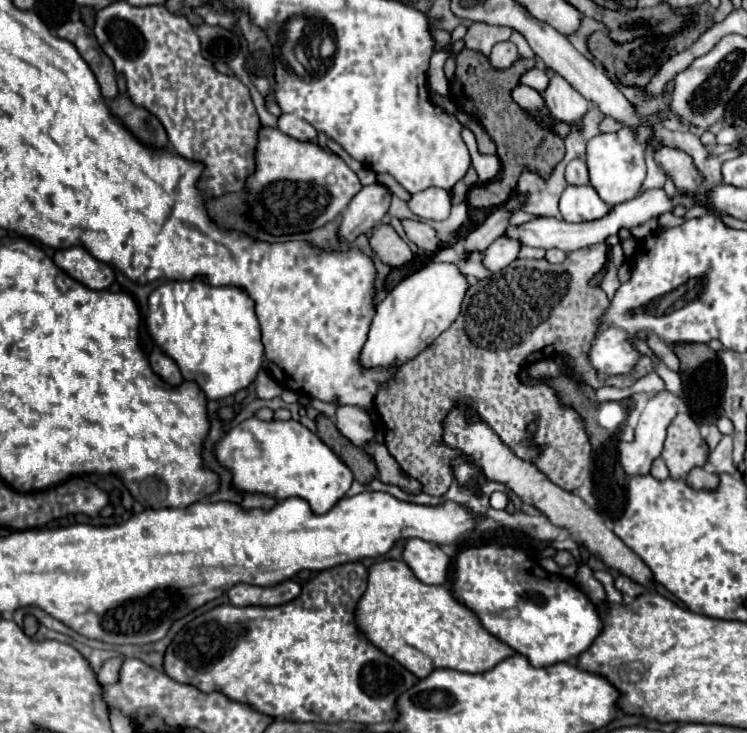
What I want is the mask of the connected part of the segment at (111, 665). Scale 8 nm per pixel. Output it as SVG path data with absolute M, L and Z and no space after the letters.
M109 658L109 660L105 660L103 666L101 666L101 670L97 672L97 680L101 684L113 684L113 682L117 682L121 660L123 658Z

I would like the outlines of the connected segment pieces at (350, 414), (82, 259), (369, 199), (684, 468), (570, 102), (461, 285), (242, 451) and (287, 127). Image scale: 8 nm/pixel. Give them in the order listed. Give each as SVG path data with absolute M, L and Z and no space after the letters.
M337 406L335 410L335 424L337 430L351 440L355 446L363 446L365 442L373 440L375 428L369 414L359 406Z
M71 246L65 250L57 250L53 262L67 272L77 282L85 284L91 290L105 290L115 280L113 268L97 258L93 258L83 246Z
M383 184L363 186L361 192L353 196L345 212L341 214L337 238L339 242L355 242L357 236L371 232L381 224L391 202L391 192Z
M677 414L669 428L661 452L673 480L685 480L693 468L703 468L709 458L709 446L699 434L697 422L689 414Z
M557 74L551 76L551 84L549 84L549 88L543 92L543 96L545 96L547 108L551 110L551 114L553 114L557 120L569 124L571 128L577 126L577 124L581 124L583 116L585 116L587 110L589 110L587 100L585 100L579 92L575 92L575 90L573 90L561 76L557 76Z
M429 262L425 268L401 280L377 306L359 364L363 368L401 368L413 360L459 316L465 290L467 280L463 274L453 264L441 262Z
M247 418L235 424L215 444L215 458L231 472L235 490L243 494L265 494L275 500L303 498L309 502L313 514L329 512L353 482L353 474L337 454L299 420L263 422L259 418Z
M281 114L279 130L295 140L301 140L301 142L317 142L315 128L295 114Z

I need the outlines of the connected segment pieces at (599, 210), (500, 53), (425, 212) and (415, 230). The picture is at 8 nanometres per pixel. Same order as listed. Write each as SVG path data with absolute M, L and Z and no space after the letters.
M567 186L559 210L563 214L565 222L591 222L605 218L611 212L611 206L607 206L593 186Z
M497 42L489 54L489 62L497 70L509 68L517 58L519 58L519 54L517 54L517 46L513 42Z
M427 188L411 196L409 210L423 220L445 220L451 208L451 194L443 188Z
M401 220L407 238L421 248L423 252L435 252L441 246L441 240L437 236L437 232L425 224L425 222L417 222L417 220Z

